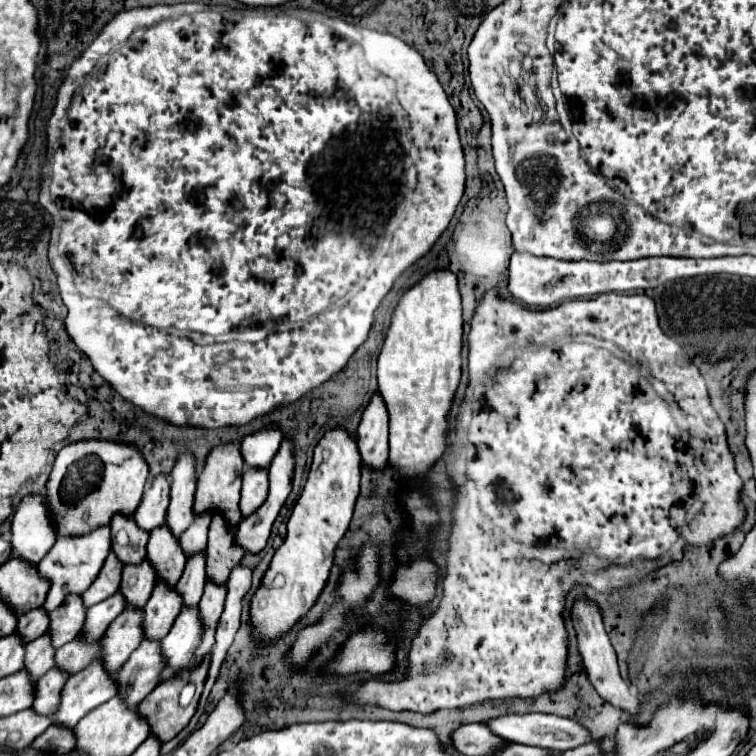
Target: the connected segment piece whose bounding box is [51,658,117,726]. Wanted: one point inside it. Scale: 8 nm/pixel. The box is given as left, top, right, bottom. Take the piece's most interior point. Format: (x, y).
(92, 686)

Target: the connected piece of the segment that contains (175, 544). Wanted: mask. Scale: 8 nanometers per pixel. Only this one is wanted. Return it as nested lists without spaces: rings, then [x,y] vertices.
[[[167,524],[153,528],[153,534],[147,544],[147,556],[157,568],[157,576],[163,578],[169,586],[175,586],[183,574],[187,556],[179,544],[179,538],[169,532]]]

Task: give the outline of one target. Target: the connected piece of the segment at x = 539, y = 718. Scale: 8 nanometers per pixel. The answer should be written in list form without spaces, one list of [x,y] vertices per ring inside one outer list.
[[[525,714],[525,716],[501,716],[495,718],[487,724],[497,736],[509,740],[509,742],[517,742],[517,744],[525,744],[525,746],[541,746],[547,750],[571,750],[577,748],[581,744],[589,744],[593,742],[593,736],[589,736],[589,730],[577,722],[573,722],[571,718],[561,718],[561,716],[553,716],[553,714]]]

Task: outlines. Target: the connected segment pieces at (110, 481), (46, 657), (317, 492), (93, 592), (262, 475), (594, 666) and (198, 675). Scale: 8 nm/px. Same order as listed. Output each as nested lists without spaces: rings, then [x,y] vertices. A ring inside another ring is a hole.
[[[79,440],[61,448],[55,458],[49,482],[47,500],[53,512],[57,534],[81,534],[101,524],[107,524],[115,512],[133,514],[141,502],[149,466],[137,444],[117,444],[113,440]],[[87,456],[99,462],[79,462]]]
[[[47,632],[29,644],[25,668],[29,668],[29,672],[35,678],[41,678],[47,670],[51,670],[55,666],[53,656],[55,656],[55,646],[51,642],[51,632]]]
[[[345,428],[327,430],[315,446],[305,488],[287,522],[289,534],[283,546],[275,552],[263,584],[251,600],[251,620],[259,640],[279,640],[317,600],[327,582],[335,546],[349,528],[353,506],[359,496],[359,480],[361,456],[355,436]],[[333,482],[339,482],[339,490],[331,488]]]
[[[111,550],[107,560],[105,560],[105,566],[101,568],[101,572],[97,576],[97,580],[91,584],[89,590],[83,592],[85,606],[89,608],[89,606],[109,598],[111,594],[115,594],[119,584],[121,584],[121,572],[123,572],[123,564],[121,564],[121,560],[117,560],[113,556],[113,550]]]
[[[247,468],[243,472],[243,486],[241,486],[241,500],[239,508],[243,516],[255,512],[267,498],[267,468]]]
[[[575,604],[571,616],[573,616],[573,622],[575,622],[575,630],[577,630],[577,638],[579,638],[579,650],[581,650],[583,662],[585,662],[585,670],[587,670],[589,680],[593,682],[595,690],[609,704],[619,706],[619,708],[627,710],[629,714],[635,714],[639,710],[639,702],[635,698],[635,692],[629,690],[629,684],[619,676],[617,656],[615,656],[615,650],[613,650],[613,646],[607,638],[607,632],[603,630],[599,610],[593,604]]]
[[[209,656],[205,658],[205,664],[201,664],[201,668],[185,668],[185,672],[181,672],[181,676],[173,676],[173,680],[163,680],[139,706],[137,710],[141,712],[141,716],[145,716],[151,724],[151,732],[159,736],[161,742],[167,742],[171,738],[175,738],[187,724],[189,720],[193,718],[195,710],[197,710],[197,702],[199,702],[199,696],[201,696],[201,690],[203,690],[203,684],[205,684],[205,672],[209,670]],[[187,682],[195,682],[197,686],[197,692],[195,692],[195,698],[191,700],[189,706],[181,706],[179,704],[179,692],[181,692],[181,684],[187,684]]]

